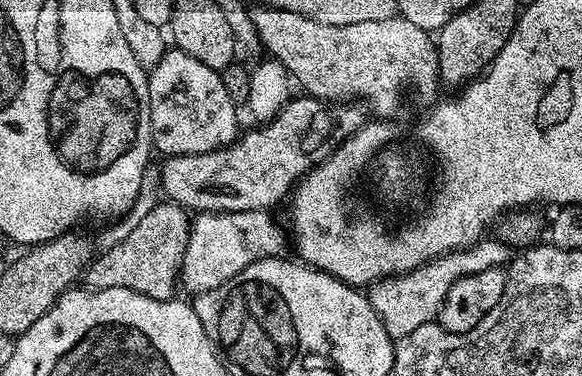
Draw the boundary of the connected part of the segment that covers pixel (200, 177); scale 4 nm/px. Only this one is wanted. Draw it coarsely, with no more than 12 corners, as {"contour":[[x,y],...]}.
{"contour":[[294,96],[210,153],[166,156],[187,211],[272,210],[367,120]]}

